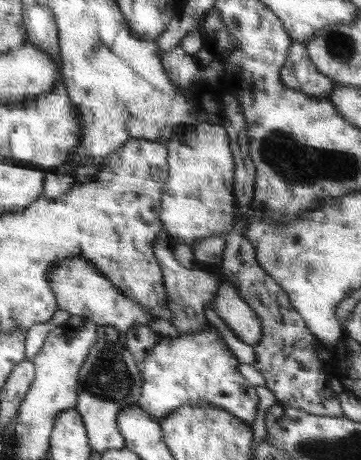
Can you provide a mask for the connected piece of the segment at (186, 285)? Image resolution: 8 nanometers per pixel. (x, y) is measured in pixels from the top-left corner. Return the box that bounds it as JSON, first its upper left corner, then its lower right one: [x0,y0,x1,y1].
[154,228,220,334]

